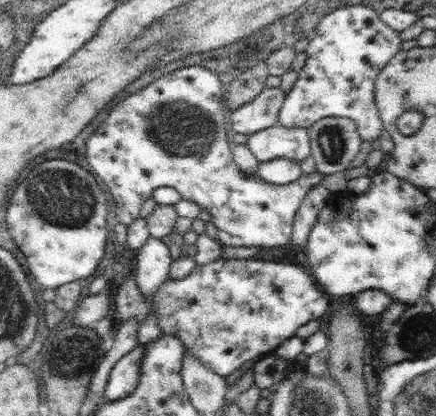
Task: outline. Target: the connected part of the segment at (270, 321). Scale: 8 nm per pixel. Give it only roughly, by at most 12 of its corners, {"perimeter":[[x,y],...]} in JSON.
{"perimeter":[[218,257],[158,287],[135,275],[120,325],[154,308],[225,378],[324,319],[299,263]]}

